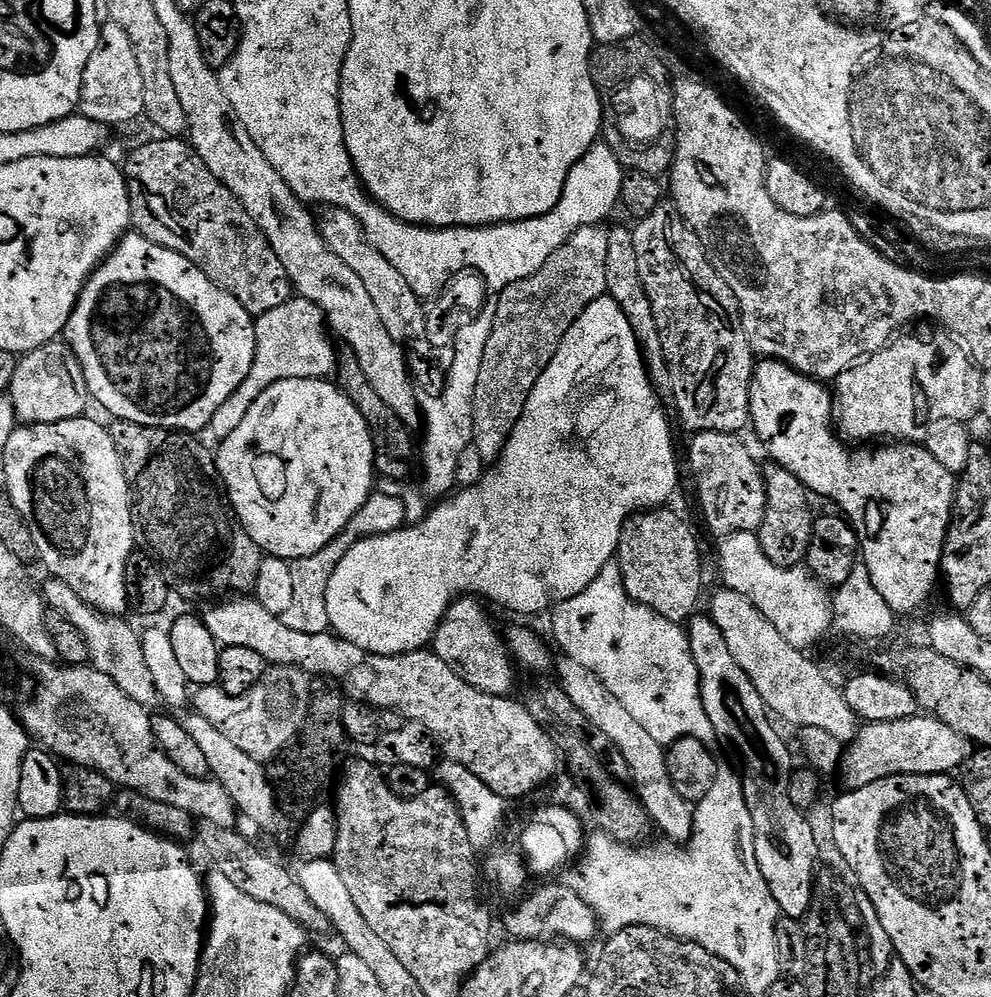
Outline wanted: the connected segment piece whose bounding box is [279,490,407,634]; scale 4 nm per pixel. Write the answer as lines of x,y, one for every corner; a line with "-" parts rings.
376,490
369,496
368,501
346,522
346,526
318,554
310,554
301,560
291,561
294,574
294,600
290,608
279,617
280,621
290,630
298,630
301,634
322,634
329,631
330,614
326,614
326,586
330,586
330,578
334,578
334,570
338,570
338,562
346,558
346,554
358,542
371,536
390,534
394,530
405,527
406,510
398,497
392,497
388,490

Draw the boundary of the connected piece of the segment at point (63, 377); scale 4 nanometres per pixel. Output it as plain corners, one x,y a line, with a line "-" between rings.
66,342
38,346
33,352
23,353
17,359
14,382
8,387
16,419
21,425
66,422
85,415
89,410
88,383
74,350

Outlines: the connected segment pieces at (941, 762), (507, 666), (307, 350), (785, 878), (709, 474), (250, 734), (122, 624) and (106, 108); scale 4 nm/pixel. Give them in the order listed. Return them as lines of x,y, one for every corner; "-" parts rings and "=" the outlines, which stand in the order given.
917,714
908,720
898,722
865,723
857,732
852,743
847,745
842,761
844,772
844,788
851,790
870,786
887,776
942,776
955,773
955,768
965,763
970,755
970,741
962,734
958,734
946,722
936,719
935,716
=
476,598
453,600
448,605
448,615
438,626
436,636
430,645
436,653
462,682
474,686
474,690
482,690
495,696
513,695
512,687
516,684
516,676
512,673
512,660
500,641
500,632
492,625
490,617
484,613
485,605
=
299,298
287,300
282,302
282,306
274,306
274,310
255,317
254,323
254,366
250,366
250,374
246,374
242,386
238,386
238,390
234,390
234,394
230,394
230,398
226,398
226,402
218,406
214,418
210,418
210,422
206,422
206,426
198,434
202,446
207,448
215,450
222,442
226,442
226,438
230,438
230,434
238,430
242,418
250,414
250,406
254,406
254,402
258,402
258,398
262,398
262,394
266,394
266,390
274,386
274,382
290,378
323,380
337,371
338,349
332,345
333,337
324,319
324,311
314,306
314,302
=
697,614
687,621
686,631
694,662
700,675
700,697
706,710
706,718
710,718
710,726
714,726
720,747
726,753
742,782
742,790
746,798
746,806
750,818
754,822
754,854
758,858
758,870
762,878
766,878
766,886
770,886
770,894
780,908
780,916
789,916
791,920
803,921
807,917
814,899
814,885
818,879
816,868
816,832
807,820
805,813
794,802
790,802
788,783
794,771
792,752
788,744
776,733
771,724
768,707
762,702
762,694
754,690
754,682
746,678
746,670
734,662
726,638
722,638
722,630
714,626
711,615
=
698,432
691,439
688,464
700,495
700,512
704,515
705,526
716,538
735,532
756,532
766,514
766,486
761,465
756,465
751,450
740,441
739,435
727,432
=
277,664
269,667
261,680
241,696
226,694
219,686
197,687
194,692
194,712
206,718
214,730
230,738
230,742
234,742
242,754
250,754
250,758
261,762
269,762
284,748
290,747
304,729
314,691
312,684
313,677
301,668
=
48,578
48,581
42,584
42,595
45,605
51,611
63,614
68,621
74,622
74,626
78,626
78,630
82,630
82,638
86,638
86,646
90,646
91,667
106,674
106,678
110,678
110,682
114,682
114,686
118,686
122,694
134,698
134,702
138,702
143,708
151,709
152,703
154,705
157,703
154,682
142,658
141,633
135,632
127,624
127,619
108,616
90,607
86,602
82,602
82,598
78,598
78,594
74,594
74,590
70,590
70,586
66,586
66,582
55,578
=
108,22
101,27
98,46
94,54
90,54
90,62
86,62
86,74
82,74
82,90
80,91
79,115
90,118
94,122
102,122
109,126
128,124
131,120
144,116
144,99
142,98
142,70
138,70
138,57
134,55
134,46
130,46
130,37
122,26

